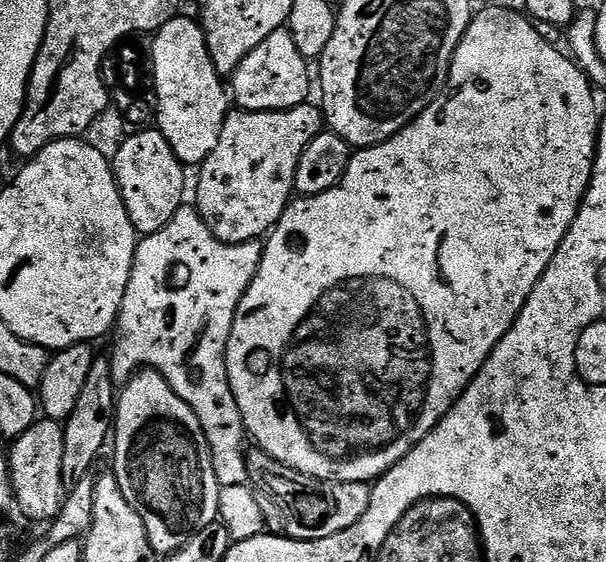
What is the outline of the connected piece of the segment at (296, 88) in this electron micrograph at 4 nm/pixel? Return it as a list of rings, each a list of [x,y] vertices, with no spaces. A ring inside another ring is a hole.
[[[283,29],[260,41],[260,45],[256,45],[256,49],[252,49],[252,53],[248,53],[244,61],[240,61],[232,76],[232,99],[233,102],[235,99],[238,102],[235,104],[244,111],[287,111],[311,98],[310,79],[312,83],[311,64],[300,53],[300,49],[296,49],[296,41],[292,41],[289,30]]]

